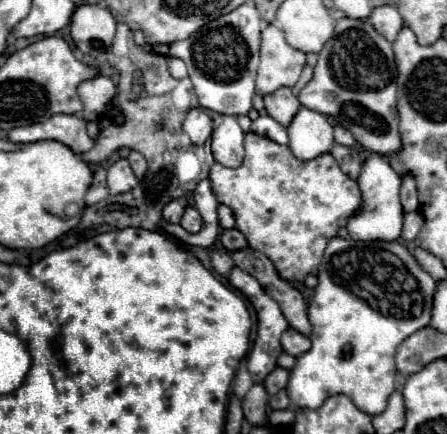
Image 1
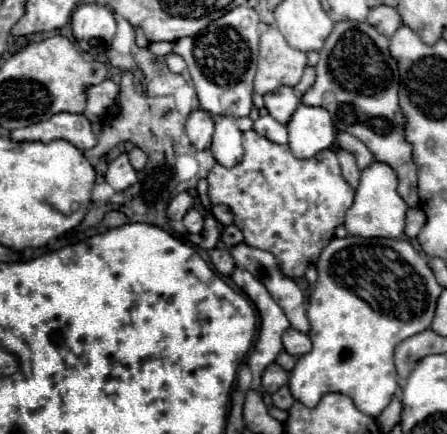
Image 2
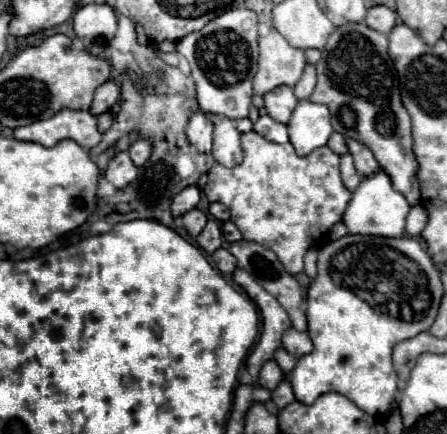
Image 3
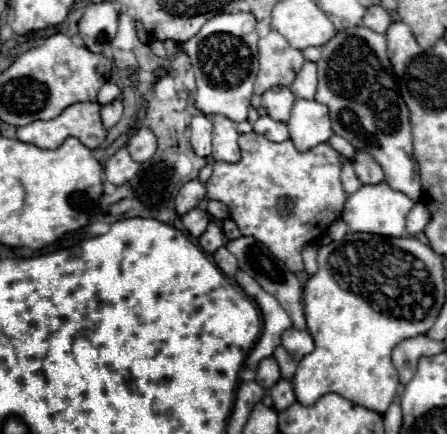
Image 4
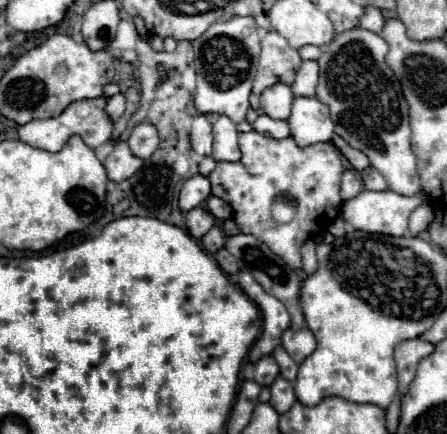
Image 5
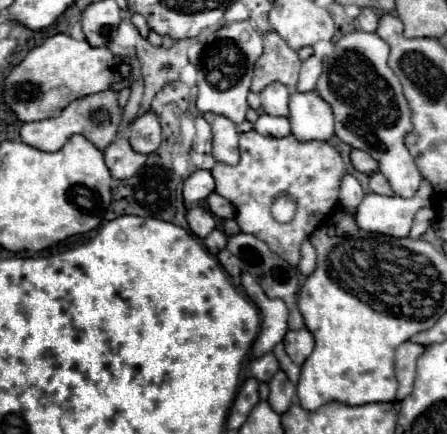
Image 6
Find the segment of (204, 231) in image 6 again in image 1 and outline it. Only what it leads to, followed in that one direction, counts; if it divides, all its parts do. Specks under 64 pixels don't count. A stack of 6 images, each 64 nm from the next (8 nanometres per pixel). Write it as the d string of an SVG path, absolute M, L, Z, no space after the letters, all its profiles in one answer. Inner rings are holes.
M186 206L186 212L184 212L184 216L182 216L180 226L182 226L184 230L192 232L192 234L200 232L200 228L202 228L202 216L200 216L200 212L198 212L196 208L192 208L192 206Z

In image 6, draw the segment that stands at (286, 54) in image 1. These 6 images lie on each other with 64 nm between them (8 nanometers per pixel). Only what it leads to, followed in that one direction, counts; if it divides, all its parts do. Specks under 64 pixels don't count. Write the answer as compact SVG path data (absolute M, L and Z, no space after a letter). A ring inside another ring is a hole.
M264 34L264 52L256 62L254 78L252 78L252 92L260 92L272 82L282 82L290 90L294 90L298 74L300 74L300 58L298 54L288 48L288 44L276 34Z

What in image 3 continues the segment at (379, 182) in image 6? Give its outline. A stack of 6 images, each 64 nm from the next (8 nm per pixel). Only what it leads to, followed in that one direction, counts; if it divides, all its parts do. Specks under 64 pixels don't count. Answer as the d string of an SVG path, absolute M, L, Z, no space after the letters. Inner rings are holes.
M346 138L346 144L348 144L348 150L354 158L354 168L362 178L372 176L372 172L380 172L380 164L376 162L372 152L364 144L360 144L356 140L350 140L350 138Z

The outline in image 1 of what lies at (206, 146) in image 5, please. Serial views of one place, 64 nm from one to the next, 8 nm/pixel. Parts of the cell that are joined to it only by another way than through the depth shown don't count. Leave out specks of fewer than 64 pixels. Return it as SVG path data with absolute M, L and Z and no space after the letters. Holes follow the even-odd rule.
M194 108L186 114L184 132L190 136L192 144L196 144L196 146L202 146L210 138L212 126L214 126L214 122L204 108Z

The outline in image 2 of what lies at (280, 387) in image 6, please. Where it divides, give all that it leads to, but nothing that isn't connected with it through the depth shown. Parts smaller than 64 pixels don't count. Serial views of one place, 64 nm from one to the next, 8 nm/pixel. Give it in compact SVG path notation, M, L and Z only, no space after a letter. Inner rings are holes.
M284 386L284 388L280 388L280 390L276 390L276 392L272 394L272 404L274 404L276 408L280 408L280 410L288 410L288 408L292 406L292 402L294 402L294 398L292 398L288 386Z

